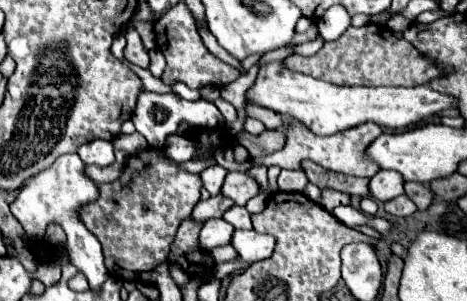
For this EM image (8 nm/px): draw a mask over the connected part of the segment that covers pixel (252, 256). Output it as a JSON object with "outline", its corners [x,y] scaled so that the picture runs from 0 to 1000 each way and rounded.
{"outline":[[[501,767],[493,814],[505,827],[514,867],[544,874],[557,860],[570,860],[587,834],[587,787],[582,781],[557,781],[548,767]]]}

